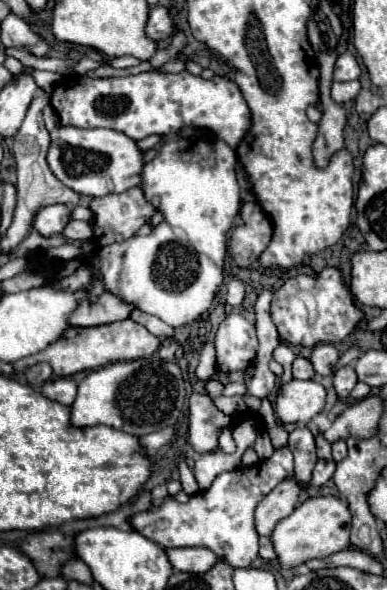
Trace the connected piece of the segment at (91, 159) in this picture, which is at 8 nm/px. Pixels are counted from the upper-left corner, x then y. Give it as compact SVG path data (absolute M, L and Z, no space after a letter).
M45 106L43 118L51 134L47 162L53 174L65 186L73 188L83 196L105 196L105 194L125 192L141 184L141 170L145 168L145 158L137 142L131 140L127 134L121 134L117 130L107 130L107 128L81 130L73 126L61 126L51 106Z

